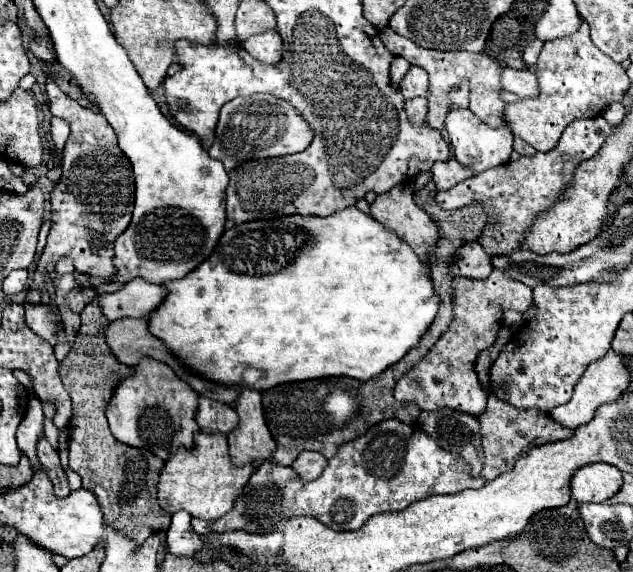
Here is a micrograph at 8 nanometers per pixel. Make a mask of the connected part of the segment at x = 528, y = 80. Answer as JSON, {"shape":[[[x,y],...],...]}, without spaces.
{"shape":[[[504,67],[502,69],[502,77],[500,77],[500,83],[506,91],[512,91],[520,97],[532,97],[536,95],[536,77],[534,73],[530,73],[528,69],[510,69],[510,67]]]}

